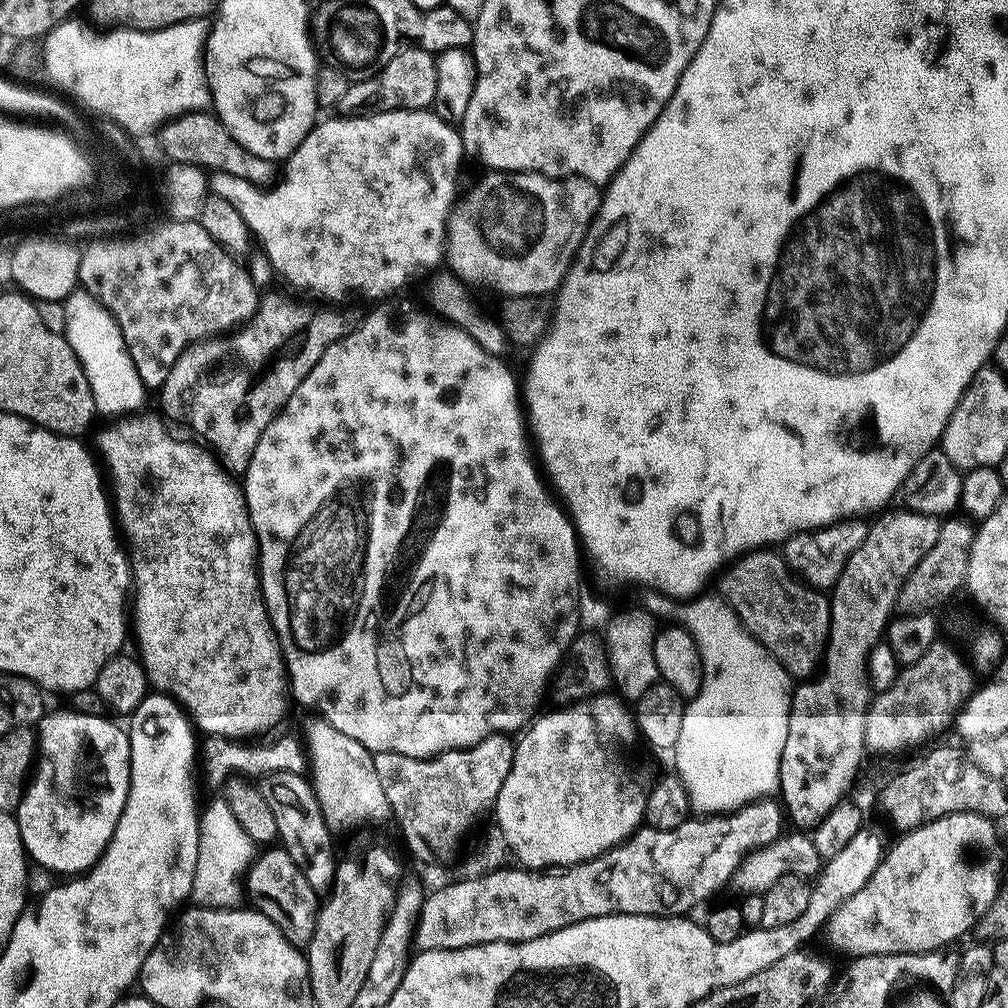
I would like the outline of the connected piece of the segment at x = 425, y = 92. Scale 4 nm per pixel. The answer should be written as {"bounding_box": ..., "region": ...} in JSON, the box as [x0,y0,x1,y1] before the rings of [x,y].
{"bounding_box":[339,47,438,114],"region":[[[401,47],[400,53],[384,69],[368,80],[349,83],[346,94],[342,94],[339,111],[344,114],[356,114],[369,104],[372,112],[414,112],[432,108],[434,90],[438,86],[436,56],[421,48]]]}

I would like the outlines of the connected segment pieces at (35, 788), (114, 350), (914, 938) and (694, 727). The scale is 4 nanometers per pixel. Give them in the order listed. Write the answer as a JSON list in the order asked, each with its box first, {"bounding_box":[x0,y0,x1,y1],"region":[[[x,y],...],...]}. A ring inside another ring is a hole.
[{"bounding_box":[14,710,130,873],"region":[[[79,710],[49,711],[38,725],[38,763],[14,815],[25,853],[56,872],[87,873],[106,850],[118,818],[122,818],[130,790],[130,742],[127,731],[108,719],[107,715],[87,716]]]},{"bounding_box":[65,290,146,414],"region":[[[84,290],[73,291],[68,296],[65,308],[65,330],[69,345],[73,348],[89,386],[97,411],[122,414],[141,409],[145,404],[146,389],[132,355],[128,351],[120,323],[96,296]]]},{"bounding_box":[826,814,1000,958],"region":[[[950,814],[930,820],[912,832],[903,833],[896,845],[885,851],[880,864],[853,896],[839,901],[826,921],[828,940],[848,958],[891,956],[898,952],[934,952],[971,929],[974,915],[992,904],[998,891],[996,870],[1000,866],[1000,844],[991,819],[978,814]]]},{"bounding_box":[672,594,793,814],"region":[[[701,594],[695,598],[689,598],[683,602],[678,602],[672,612],[676,612],[676,616],[680,616],[677,621],[679,627],[687,630],[694,638],[694,642],[700,651],[700,661],[704,667],[704,681],[700,687],[700,693],[687,701],[684,709],[684,717],[682,718],[682,730],[678,733],[678,742],[674,749],[676,755],[675,775],[680,777],[680,781],[684,783],[684,789],[688,791],[688,802],[693,809],[696,808],[700,814],[731,814],[741,808],[747,807],[748,804],[755,804],[759,800],[771,797],[773,793],[780,787],[780,759],[782,758],[782,746],[786,746],[786,730],[790,722],[790,706],[792,705],[793,685],[790,683],[790,677],[784,671],[784,667],[780,665],[771,654],[761,646],[756,637],[744,627],[744,624],[733,610],[732,605],[719,595],[708,596],[709,594]]]}]

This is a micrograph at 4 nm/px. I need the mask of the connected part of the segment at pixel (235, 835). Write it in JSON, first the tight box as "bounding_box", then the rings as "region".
{"bounding_box":[191,798,258,908],"region":[[[223,798],[210,801],[199,818],[198,862],[194,866],[191,899],[201,908],[235,908],[246,896],[246,877],[253,867],[258,844],[234,818],[234,810]]]}

